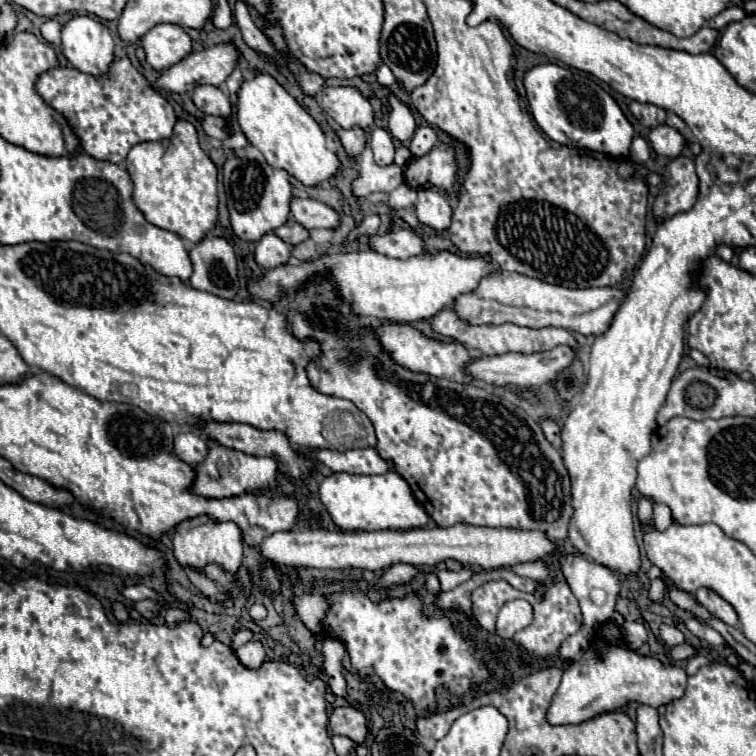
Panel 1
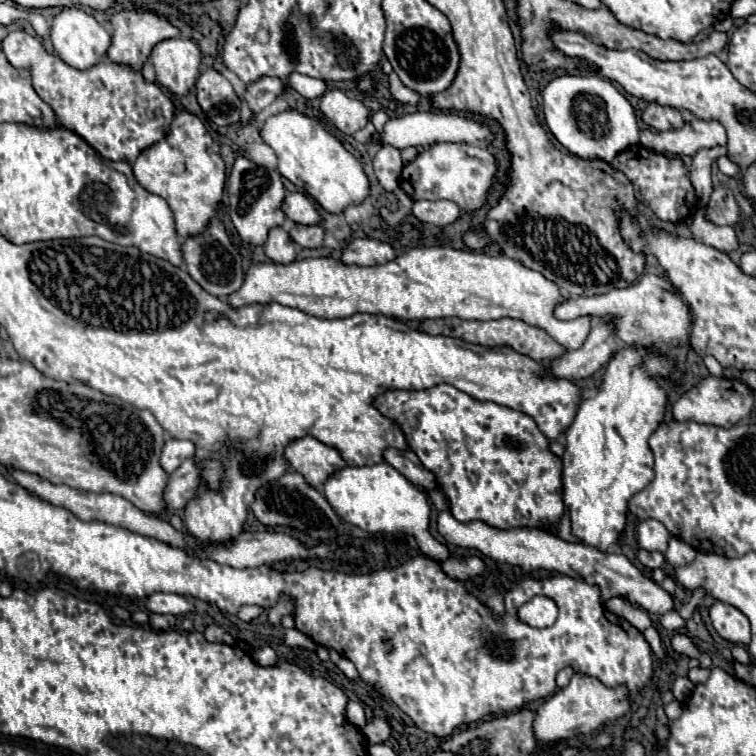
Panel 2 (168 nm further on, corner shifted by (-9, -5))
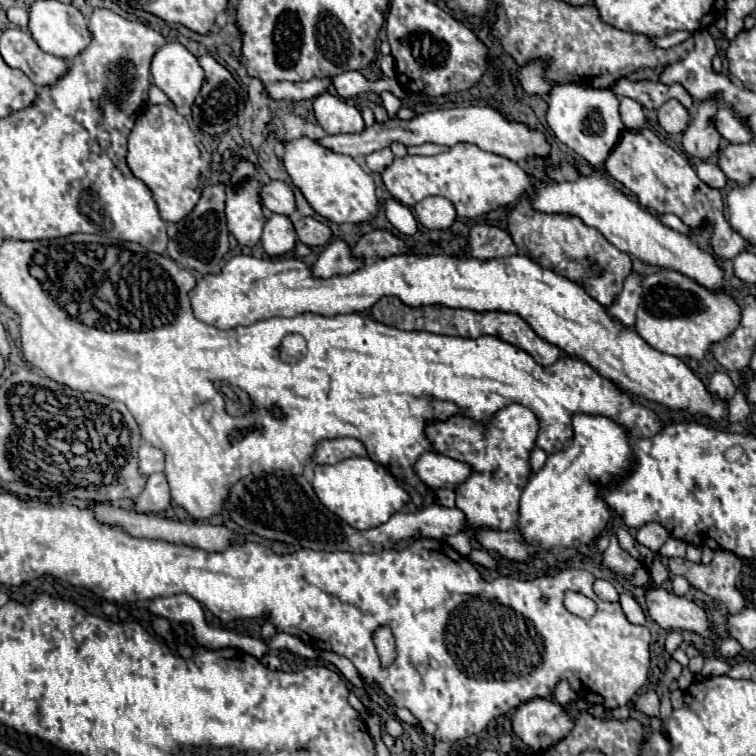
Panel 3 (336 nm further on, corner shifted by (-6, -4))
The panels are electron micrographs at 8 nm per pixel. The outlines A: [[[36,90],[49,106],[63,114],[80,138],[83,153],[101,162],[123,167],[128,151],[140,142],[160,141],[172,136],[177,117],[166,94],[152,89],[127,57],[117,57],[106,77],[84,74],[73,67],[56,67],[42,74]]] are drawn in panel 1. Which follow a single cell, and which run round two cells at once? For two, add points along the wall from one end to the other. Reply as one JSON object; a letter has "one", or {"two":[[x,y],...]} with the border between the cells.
{"A":"one"}

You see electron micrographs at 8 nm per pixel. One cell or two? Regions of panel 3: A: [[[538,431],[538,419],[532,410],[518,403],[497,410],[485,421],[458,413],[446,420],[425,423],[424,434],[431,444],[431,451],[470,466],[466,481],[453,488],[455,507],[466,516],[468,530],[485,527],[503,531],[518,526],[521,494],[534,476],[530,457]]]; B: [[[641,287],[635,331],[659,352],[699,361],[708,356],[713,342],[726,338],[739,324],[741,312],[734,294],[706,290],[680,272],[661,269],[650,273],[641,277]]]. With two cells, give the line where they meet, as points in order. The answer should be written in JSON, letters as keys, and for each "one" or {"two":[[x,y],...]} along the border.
{"A":"one","B":"one"}

